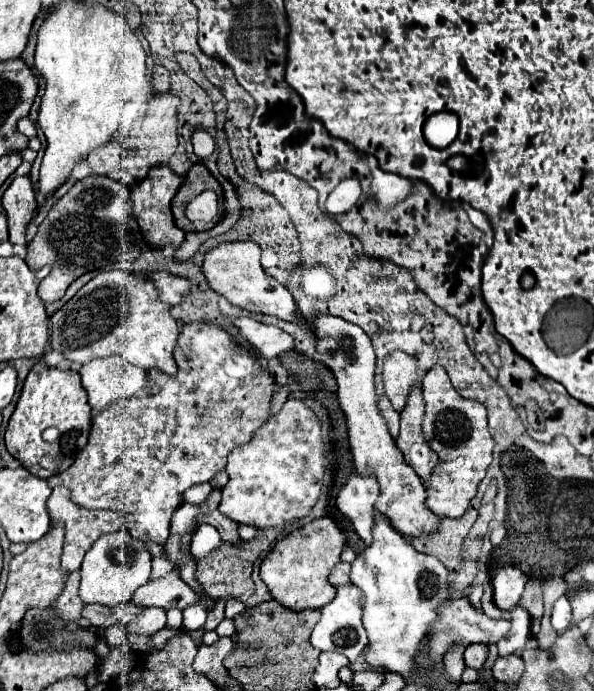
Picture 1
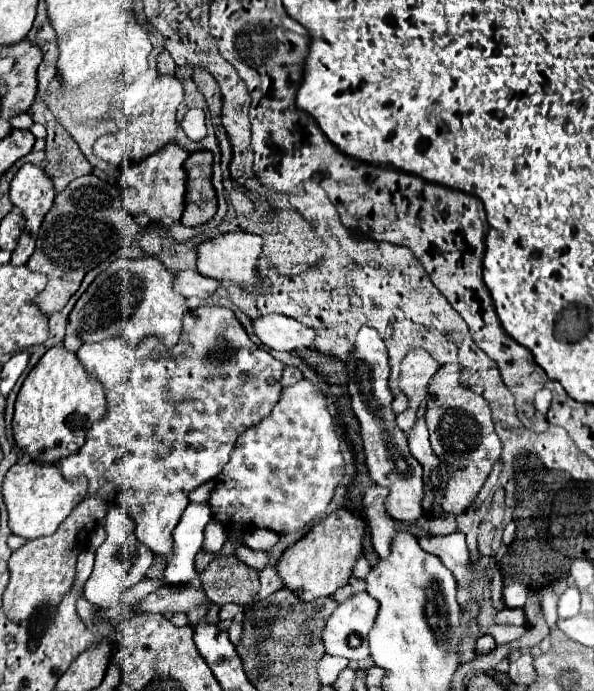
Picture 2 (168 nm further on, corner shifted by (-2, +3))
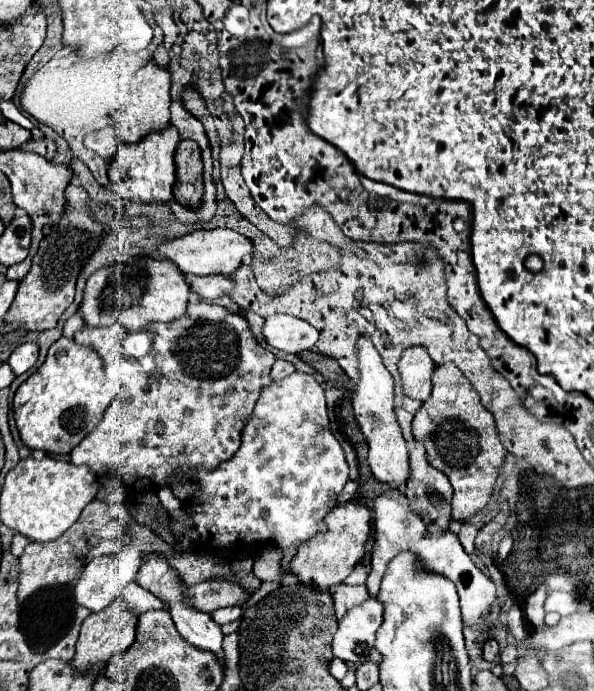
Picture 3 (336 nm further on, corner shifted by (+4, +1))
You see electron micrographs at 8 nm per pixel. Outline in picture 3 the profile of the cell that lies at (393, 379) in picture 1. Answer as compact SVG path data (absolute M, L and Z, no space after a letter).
M411 346L399 360L403 392L409 398L425 402L431 396L431 374L435 364L423 346Z

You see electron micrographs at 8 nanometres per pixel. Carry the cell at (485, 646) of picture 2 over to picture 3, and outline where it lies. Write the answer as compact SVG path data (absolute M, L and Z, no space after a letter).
M489 640L489 642L485 642L485 646L483 646L483 658L487 660L487 662L497 662L497 656L499 656L499 644L495 642L495 640Z

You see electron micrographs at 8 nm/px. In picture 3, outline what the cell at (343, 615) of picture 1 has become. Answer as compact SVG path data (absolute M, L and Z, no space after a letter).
M369 598L361 606L355 606L339 622L339 628L333 636L333 654L343 662L375 662L379 664L381 656L375 650L375 634L383 622L383 604L377 598Z

